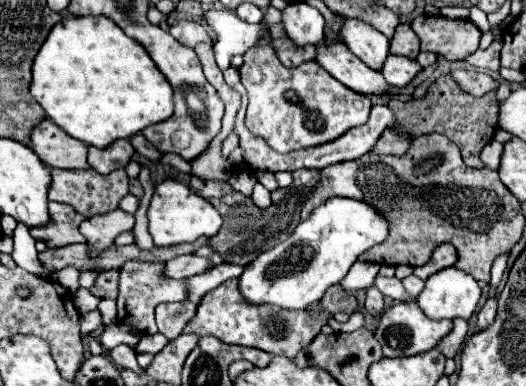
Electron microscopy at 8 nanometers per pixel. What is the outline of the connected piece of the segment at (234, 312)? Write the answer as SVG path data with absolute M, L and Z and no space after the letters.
M238 278L226 280L218 288L210 290L198 304L196 316L184 326L182 334L196 332L196 336L214 336L222 340L224 344L238 344L238 346L252 346L258 350L264 350L268 354L294 358L306 344L314 340L314 336L320 334L322 326L328 324L332 314L328 310L320 310L318 314L308 314L308 310L302 312L286 312L282 308L274 308L272 304L266 306L254 306L246 304L242 300L242 294L238 292Z

